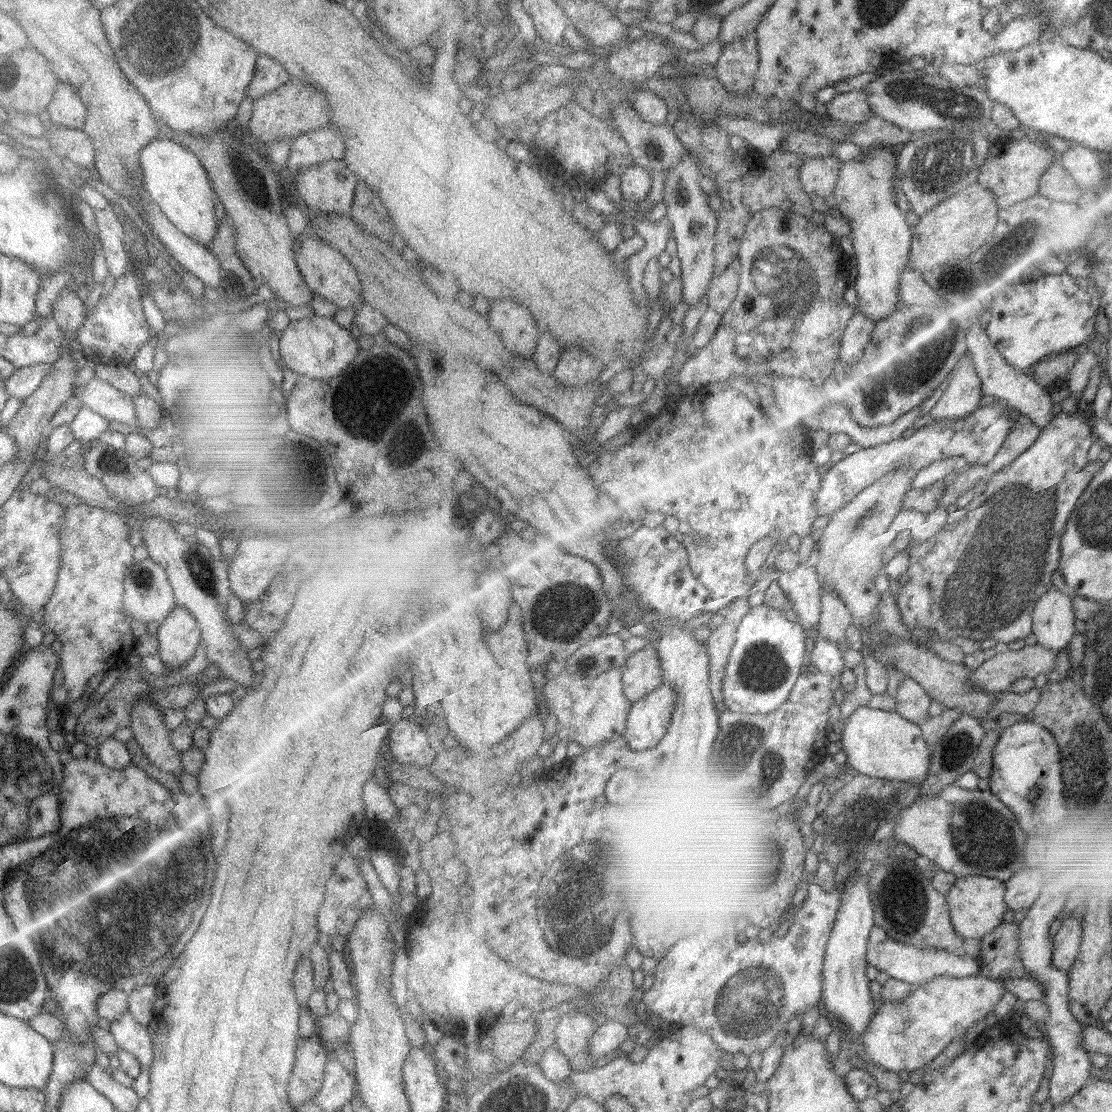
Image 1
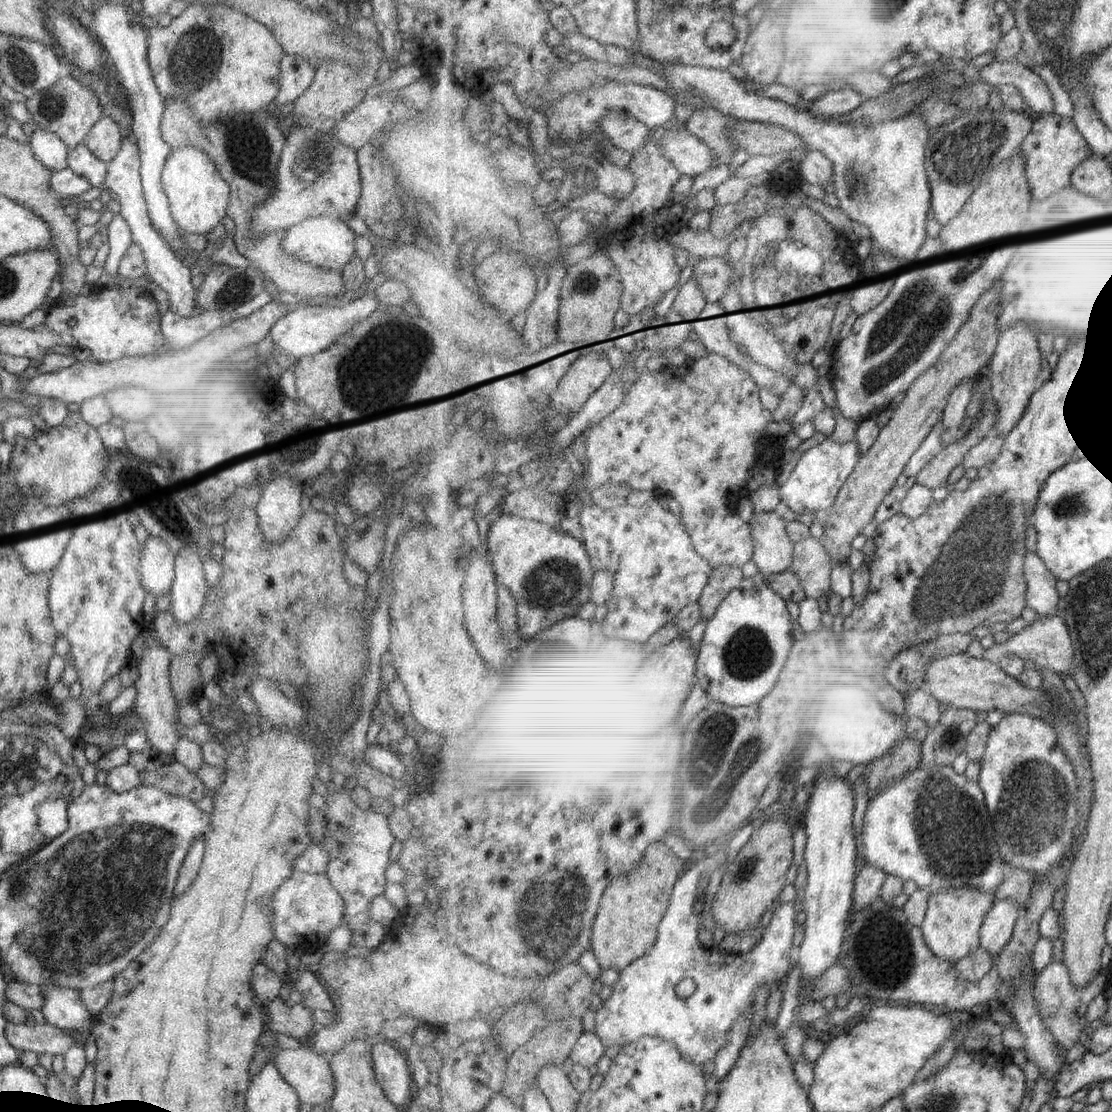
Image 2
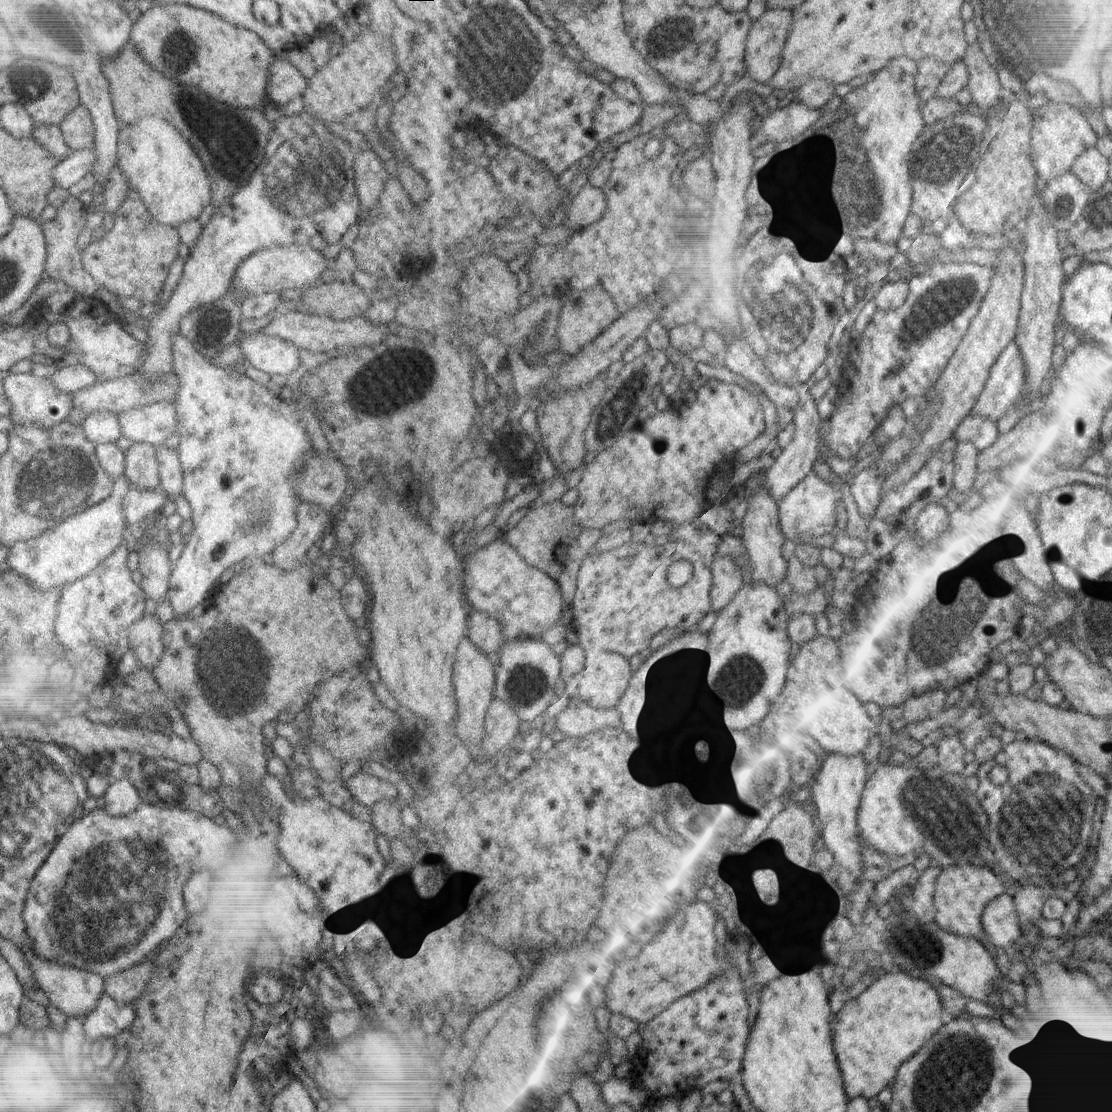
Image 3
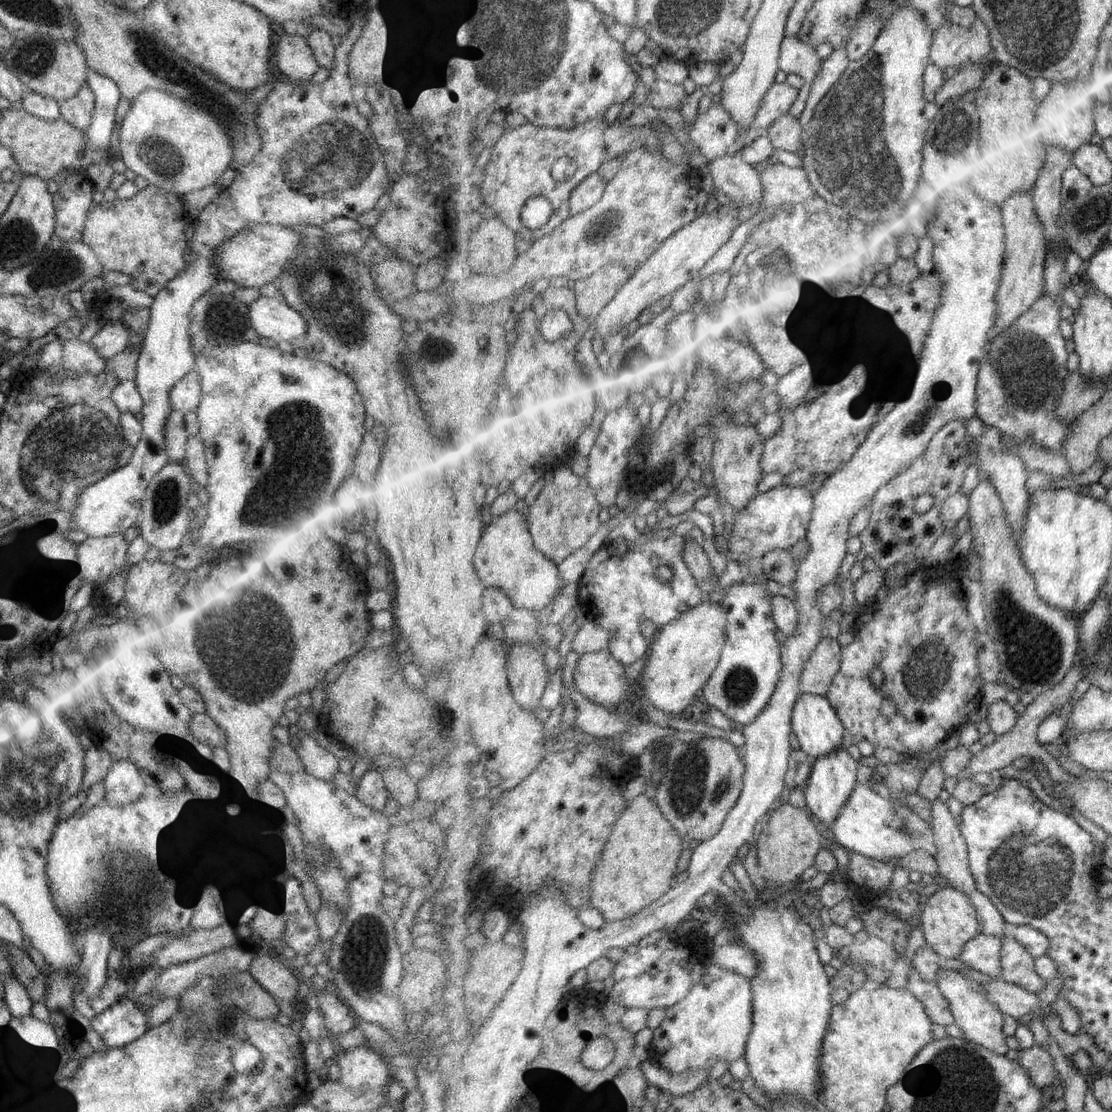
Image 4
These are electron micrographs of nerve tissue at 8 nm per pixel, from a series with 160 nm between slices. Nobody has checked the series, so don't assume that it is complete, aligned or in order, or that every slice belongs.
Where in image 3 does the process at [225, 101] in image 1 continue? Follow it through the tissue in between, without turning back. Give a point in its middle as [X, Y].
[230, 64]

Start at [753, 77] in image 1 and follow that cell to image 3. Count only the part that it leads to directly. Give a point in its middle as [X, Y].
[765, 45]

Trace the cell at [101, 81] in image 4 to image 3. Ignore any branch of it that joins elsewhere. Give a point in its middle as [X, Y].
[69, 171]

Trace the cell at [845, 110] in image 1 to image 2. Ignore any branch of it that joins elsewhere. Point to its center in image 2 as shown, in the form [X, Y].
[845, 102]

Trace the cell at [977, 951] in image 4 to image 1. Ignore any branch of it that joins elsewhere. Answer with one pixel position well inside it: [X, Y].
[1024, 891]

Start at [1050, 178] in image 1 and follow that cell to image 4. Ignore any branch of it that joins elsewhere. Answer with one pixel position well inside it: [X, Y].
[1094, 162]

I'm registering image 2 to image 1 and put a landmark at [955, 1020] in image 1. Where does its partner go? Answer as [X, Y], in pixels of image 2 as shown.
[933, 1054]

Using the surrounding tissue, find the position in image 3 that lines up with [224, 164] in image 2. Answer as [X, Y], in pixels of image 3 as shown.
[202, 166]

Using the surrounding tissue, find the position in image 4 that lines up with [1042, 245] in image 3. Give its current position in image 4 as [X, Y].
[1054, 230]

